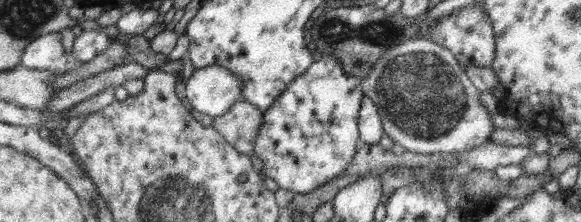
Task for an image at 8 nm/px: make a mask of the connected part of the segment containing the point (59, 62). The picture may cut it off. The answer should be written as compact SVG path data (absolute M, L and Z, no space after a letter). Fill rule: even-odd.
M60 31L48 33L35 38L24 49L21 64L26 68L52 71L64 74L66 71L78 68L81 60L73 57L73 51L64 53Z

